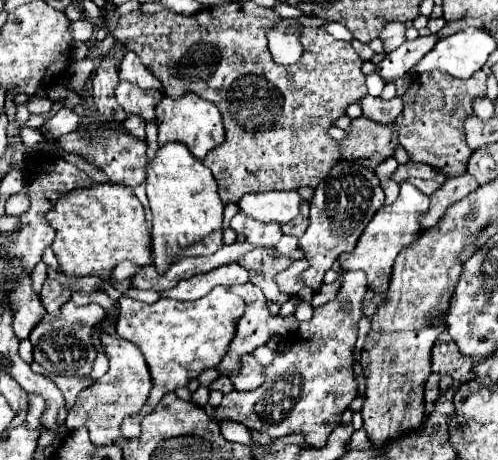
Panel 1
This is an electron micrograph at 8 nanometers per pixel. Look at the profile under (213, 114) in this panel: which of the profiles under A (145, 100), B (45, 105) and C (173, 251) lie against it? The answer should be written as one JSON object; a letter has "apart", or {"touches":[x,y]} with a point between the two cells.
{"A":{"touches":[155,108]},"B":"apart","C":{"touches":[185,146]}}

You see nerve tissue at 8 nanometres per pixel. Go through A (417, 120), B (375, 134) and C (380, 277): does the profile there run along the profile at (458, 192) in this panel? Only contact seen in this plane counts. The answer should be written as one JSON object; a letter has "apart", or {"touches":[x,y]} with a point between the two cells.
{"A":{"touches":[456,176]},"B":"apart","C":{"touches":[425,213]}}

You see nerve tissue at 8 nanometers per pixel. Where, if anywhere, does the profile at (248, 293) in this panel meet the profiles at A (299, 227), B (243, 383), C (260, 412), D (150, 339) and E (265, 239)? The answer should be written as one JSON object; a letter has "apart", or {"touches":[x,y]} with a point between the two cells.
{"A":"apart","B":{"touches":[237,362]},"C":{"touches":[294,330]},"D":{"touches":[237,323]},"E":"apart"}

